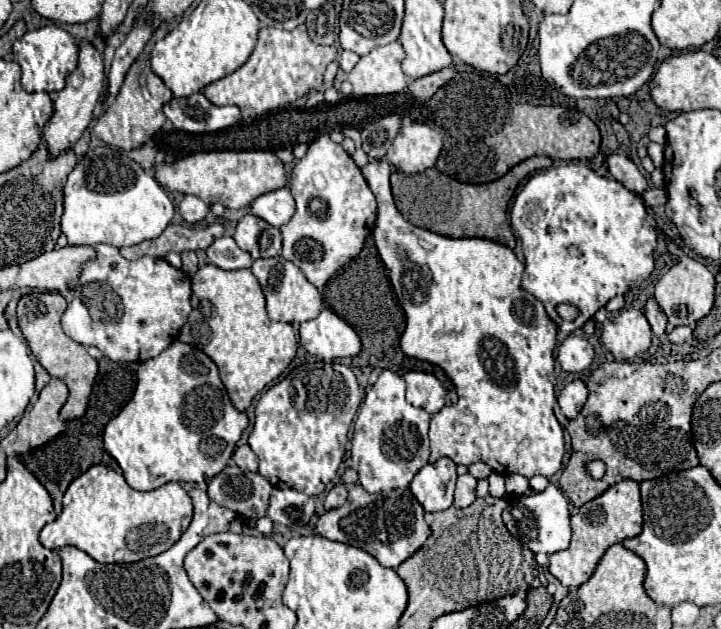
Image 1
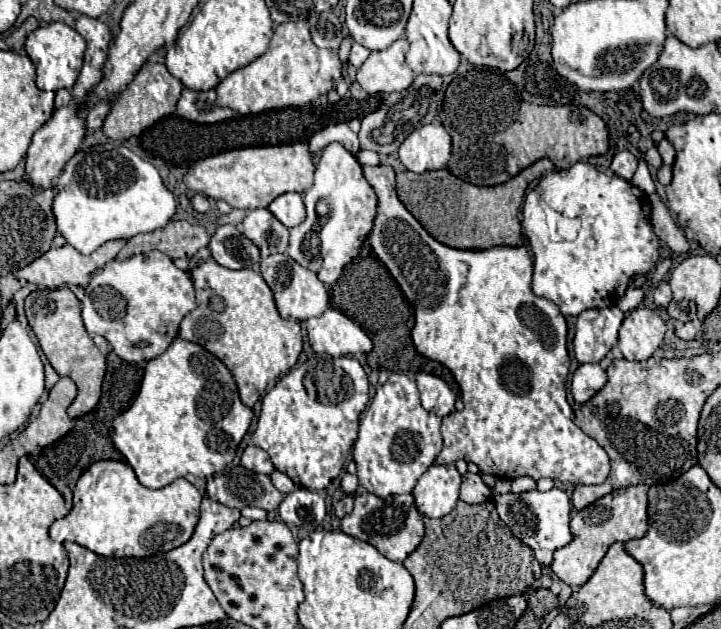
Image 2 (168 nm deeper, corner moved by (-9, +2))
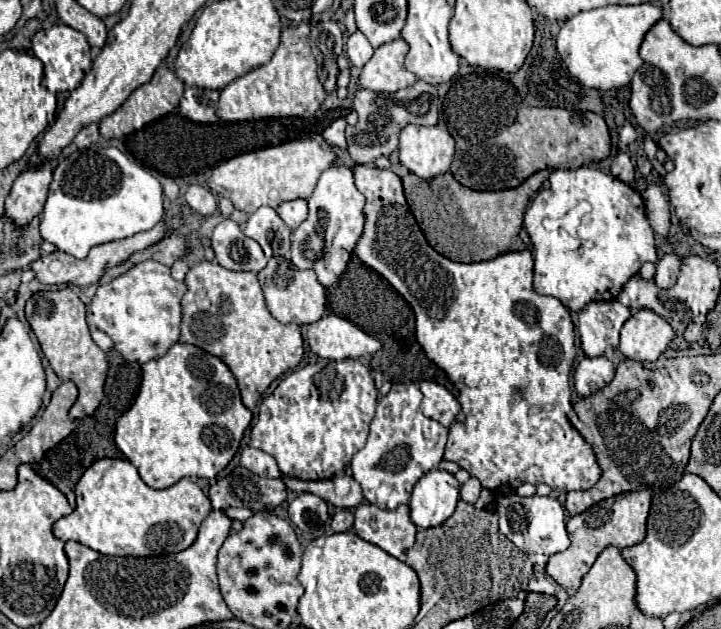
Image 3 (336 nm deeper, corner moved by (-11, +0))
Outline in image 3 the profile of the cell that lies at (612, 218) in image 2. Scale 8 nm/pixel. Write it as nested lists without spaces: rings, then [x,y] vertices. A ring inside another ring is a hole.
[[[595,168],[553,170],[549,188],[537,194],[524,215],[523,227],[533,242],[533,286],[539,294],[553,296],[569,310],[579,312],[591,300],[615,300],[623,284],[635,276],[645,262],[657,262],[653,228],[645,216],[645,204],[637,190]]]

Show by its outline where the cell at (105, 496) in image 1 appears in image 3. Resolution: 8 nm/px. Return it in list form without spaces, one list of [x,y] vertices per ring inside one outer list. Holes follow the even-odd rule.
[[[101,458],[93,462],[91,468],[87,468],[81,480],[77,482],[75,496],[77,496],[75,510],[53,524],[53,534],[63,542],[75,540],[101,554],[111,556],[159,556],[181,552],[195,542],[201,522],[211,512],[209,498],[193,480],[183,478],[165,490],[155,490],[141,480],[137,468],[129,460],[121,458]]]

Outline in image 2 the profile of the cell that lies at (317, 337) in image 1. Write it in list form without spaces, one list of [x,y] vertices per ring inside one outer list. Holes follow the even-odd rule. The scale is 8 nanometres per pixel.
[[[329,308],[323,316],[307,320],[307,336],[311,348],[329,356],[347,356],[371,352],[371,338],[343,312]]]

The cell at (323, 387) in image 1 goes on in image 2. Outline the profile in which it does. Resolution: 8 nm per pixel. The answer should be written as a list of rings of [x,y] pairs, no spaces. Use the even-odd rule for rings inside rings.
[[[321,354],[293,368],[273,386],[273,390],[269,390],[263,396],[257,430],[251,434],[251,438],[259,448],[263,448],[271,456],[273,466],[279,472],[287,474],[297,486],[309,490],[325,490],[339,476],[349,456],[351,444],[357,440],[359,414],[365,410],[367,402],[369,402],[369,380],[363,366],[349,356],[333,358],[329,354]]]

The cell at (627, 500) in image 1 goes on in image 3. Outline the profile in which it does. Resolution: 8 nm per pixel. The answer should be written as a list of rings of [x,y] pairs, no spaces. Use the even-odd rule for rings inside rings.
[[[639,490],[639,492],[625,492],[611,496],[607,500],[601,500],[587,508],[585,512],[571,516],[567,520],[567,534],[571,540],[571,546],[563,552],[557,552],[549,558],[545,572],[565,590],[575,592],[581,584],[581,578],[589,572],[593,566],[595,558],[607,548],[615,546],[619,550],[627,546],[635,546],[645,538],[645,522],[649,514],[649,504],[651,504],[651,492],[649,490]]]

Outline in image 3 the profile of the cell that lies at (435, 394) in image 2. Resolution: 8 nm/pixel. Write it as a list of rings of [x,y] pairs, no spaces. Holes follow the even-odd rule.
[[[427,380],[421,382],[421,392],[423,392],[423,404],[421,404],[423,414],[449,428],[455,422],[457,412],[461,410],[457,398],[447,388]]]

